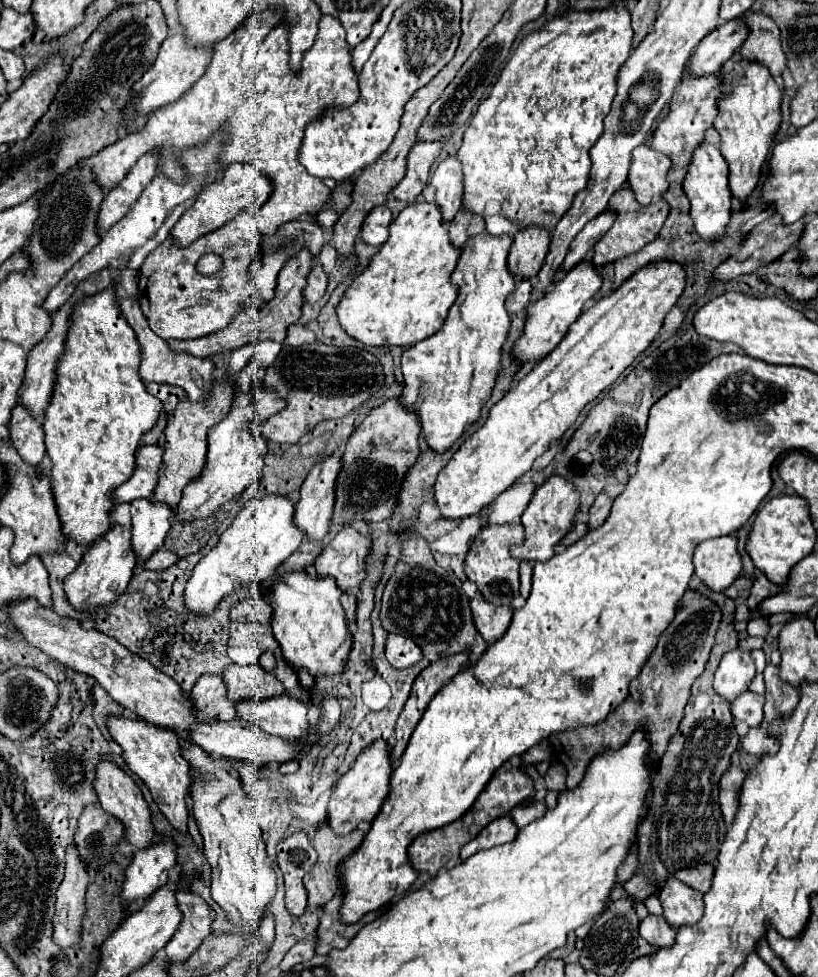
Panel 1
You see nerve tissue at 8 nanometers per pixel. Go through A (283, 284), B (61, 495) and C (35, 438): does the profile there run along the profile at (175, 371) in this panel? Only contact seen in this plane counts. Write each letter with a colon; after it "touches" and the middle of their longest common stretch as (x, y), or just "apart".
A: touches (185, 353)
B: touches (135, 336)
C: apart

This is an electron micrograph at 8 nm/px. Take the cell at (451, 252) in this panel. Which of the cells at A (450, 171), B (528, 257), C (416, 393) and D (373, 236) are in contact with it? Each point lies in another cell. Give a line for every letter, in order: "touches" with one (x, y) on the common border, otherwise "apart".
A: touches (441, 212)
B: apart
C: touches (450, 306)
D: touches (389, 232)

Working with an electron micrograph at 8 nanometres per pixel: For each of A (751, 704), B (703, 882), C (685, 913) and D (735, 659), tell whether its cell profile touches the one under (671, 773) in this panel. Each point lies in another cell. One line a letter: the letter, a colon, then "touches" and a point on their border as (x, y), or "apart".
A: touches (731, 711)
B: touches (694, 866)
C: touches (663, 882)
D: touches (714, 674)

